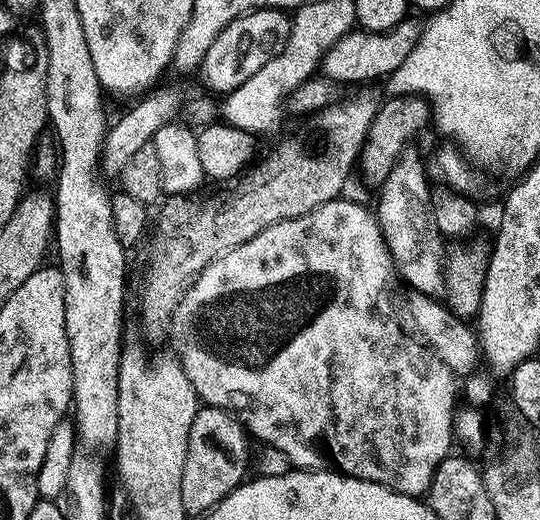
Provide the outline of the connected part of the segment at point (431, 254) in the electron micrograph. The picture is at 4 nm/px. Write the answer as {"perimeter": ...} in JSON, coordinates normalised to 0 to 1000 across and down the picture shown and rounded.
{"perimeter":[[[770,285],[744,292],[733,312],[730,352],[733,350],[733,465],[730,458],[730,494],[733,523],[763,548],[761,556],[774,565],[807,569],[822,554],[822,492],[826,465],[815,448],[811,431],[804,431],[800,406],[802,360],[793,358],[789,315],[778,308]]]}

